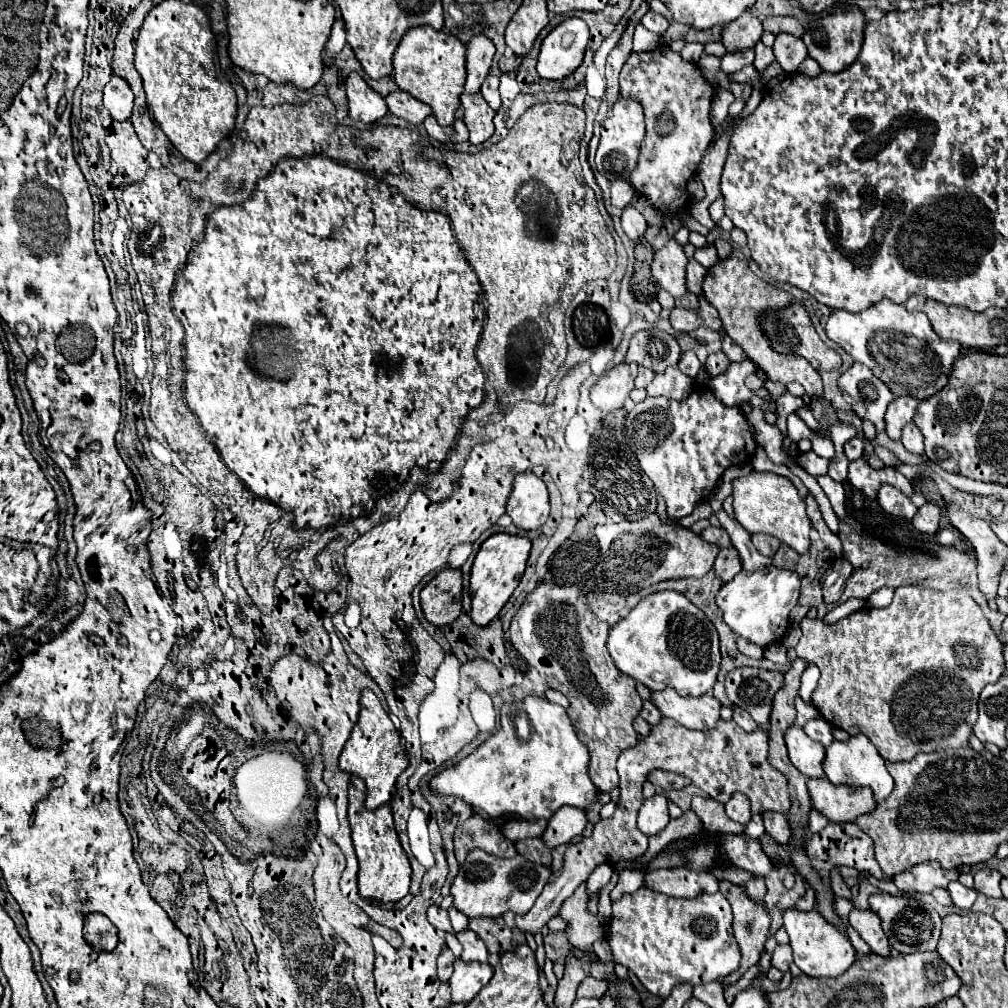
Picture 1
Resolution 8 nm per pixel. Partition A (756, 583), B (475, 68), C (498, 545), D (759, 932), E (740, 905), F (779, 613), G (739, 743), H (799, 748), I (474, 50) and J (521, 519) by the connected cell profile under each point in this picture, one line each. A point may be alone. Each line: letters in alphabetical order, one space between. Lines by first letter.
A F
B I
C
D E
G
H
J

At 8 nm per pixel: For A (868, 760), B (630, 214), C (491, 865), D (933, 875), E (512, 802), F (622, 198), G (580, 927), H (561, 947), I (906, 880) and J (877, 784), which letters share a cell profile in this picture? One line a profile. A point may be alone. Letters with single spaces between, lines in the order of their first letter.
A J
B
C
D I
E
F
G
H

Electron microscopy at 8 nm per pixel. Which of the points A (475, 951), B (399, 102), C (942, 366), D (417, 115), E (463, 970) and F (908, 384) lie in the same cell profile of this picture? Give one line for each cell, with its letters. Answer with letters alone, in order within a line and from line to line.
A
B D
C F
E

